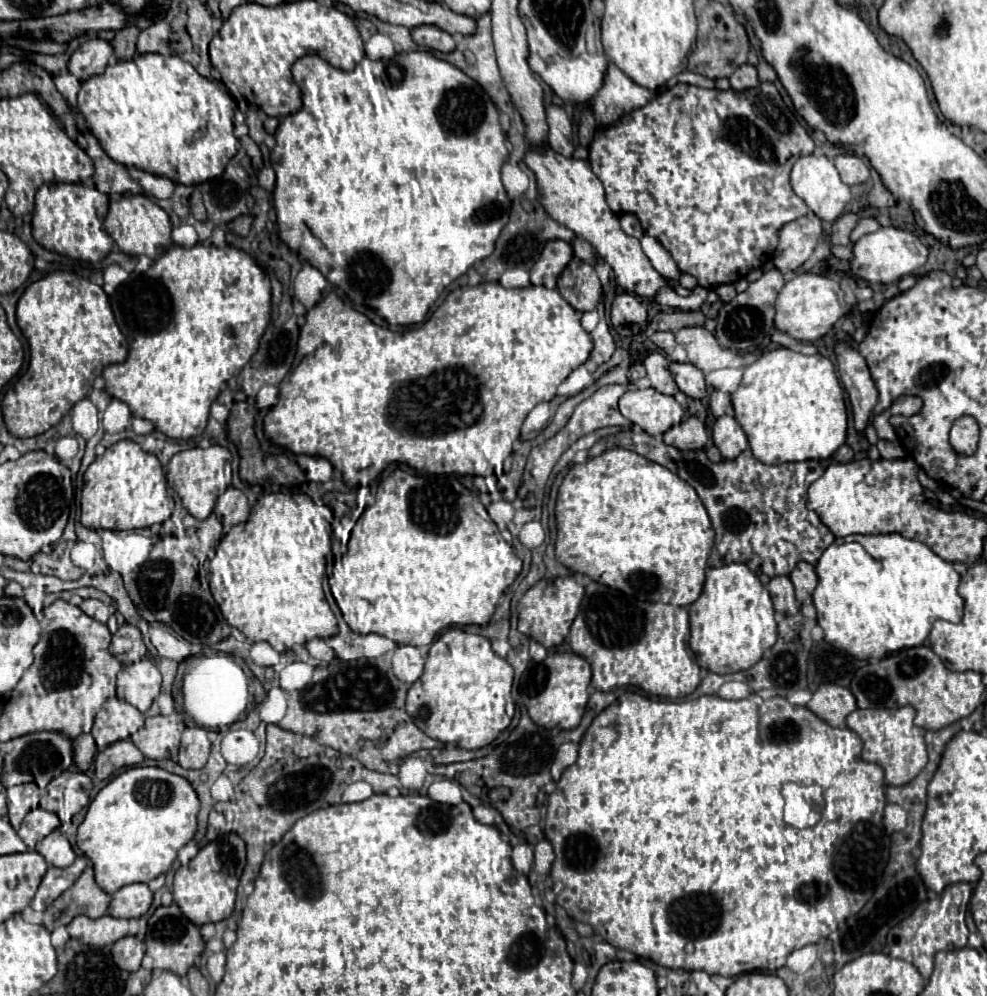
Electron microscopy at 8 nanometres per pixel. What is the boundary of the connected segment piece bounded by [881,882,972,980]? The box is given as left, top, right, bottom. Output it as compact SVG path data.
M960 882L947 886L945 892L937 894L935 898L921 902L910 916L889 931L886 942L889 950L884 950L881 954L913 964L927 980L933 972L933 956L937 952L957 950L967 946L967 936L970 931L965 926L965 912L971 896L971 884Z

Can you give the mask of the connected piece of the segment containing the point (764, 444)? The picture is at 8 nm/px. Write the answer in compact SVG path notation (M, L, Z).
M775 348L745 368L739 388L731 394L735 420L741 424L749 448L763 464L783 464L801 460L827 460L847 438L847 408L835 366L821 354L805 356L789 348Z

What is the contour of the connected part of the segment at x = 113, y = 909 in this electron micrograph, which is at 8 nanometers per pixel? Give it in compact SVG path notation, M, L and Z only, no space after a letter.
M127 884L113 894L109 904L109 916L117 918L139 918L153 902L153 894L147 884Z

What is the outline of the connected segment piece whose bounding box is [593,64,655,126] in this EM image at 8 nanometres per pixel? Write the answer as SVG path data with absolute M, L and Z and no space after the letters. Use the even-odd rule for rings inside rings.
M609 64L603 86L593 98L593 114L597 126L609 126L617 122L623 114L649 104L653 96L655 92L641 88L629 76L625 76L615 64Z

